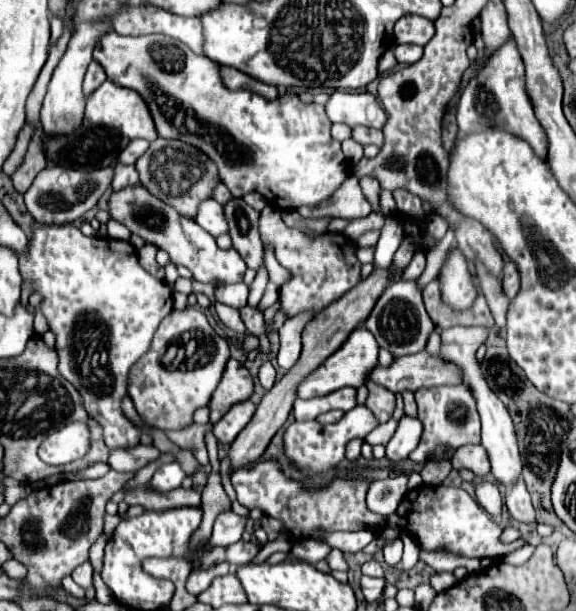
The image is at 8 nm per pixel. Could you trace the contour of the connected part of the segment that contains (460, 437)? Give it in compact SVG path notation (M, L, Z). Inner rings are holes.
M466 383L448 385L448 387L418 389L416 403L418 403L418 419L424 425L424 433L422 433L418 447L410 453L409 458L412 461L424 463L428 459L428 455L442 445L458 449L462 445L480 443L480 417L476 411L476 399L472 395L472 389Z

